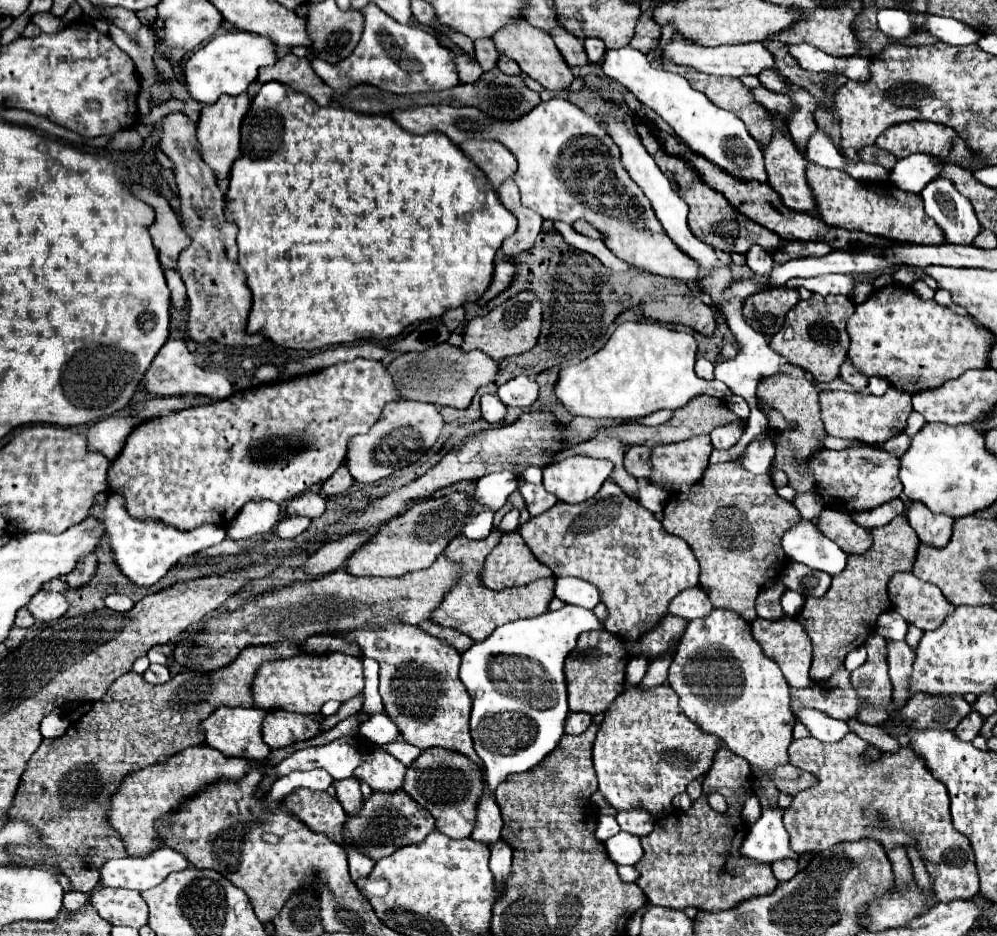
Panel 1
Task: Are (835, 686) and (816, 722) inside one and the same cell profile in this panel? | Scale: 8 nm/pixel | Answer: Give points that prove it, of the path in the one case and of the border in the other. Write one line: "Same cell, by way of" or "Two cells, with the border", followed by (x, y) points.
Two cells, with the border (795, 714), (801, 708), (810, 708), (818, 710), (828, 717), (846, 722)

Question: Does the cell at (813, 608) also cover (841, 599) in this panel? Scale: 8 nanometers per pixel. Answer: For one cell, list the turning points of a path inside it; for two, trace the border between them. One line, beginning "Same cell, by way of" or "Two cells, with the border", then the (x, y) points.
Same cell, by way of (829, 604)

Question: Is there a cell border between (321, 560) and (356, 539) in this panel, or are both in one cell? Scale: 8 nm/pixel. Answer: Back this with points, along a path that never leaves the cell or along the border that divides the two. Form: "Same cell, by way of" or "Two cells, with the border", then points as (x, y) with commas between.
Same cell, by way of (338, 549)

